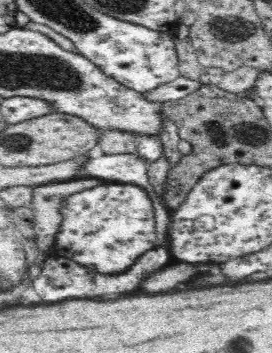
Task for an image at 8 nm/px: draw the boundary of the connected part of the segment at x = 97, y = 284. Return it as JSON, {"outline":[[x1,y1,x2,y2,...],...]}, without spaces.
{"outline":[[158,245,141,255,133,263,133,266,126,270,126,273,122,273,122,275,100,275,68,258,48,257,41,269,35,273,38,277,34,279,34,289,44,301,50,301,50,303,58,303,58,301,66,301,66,299,90,299,90,297,102,297,102,295,130,293,130,291,140,287,142,279,148,273,166,266,168,259,170,259,168,250]]}

